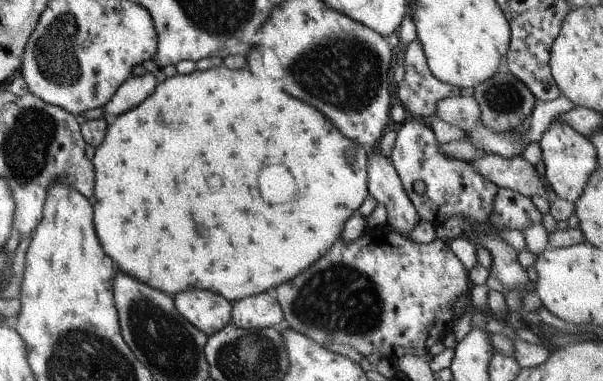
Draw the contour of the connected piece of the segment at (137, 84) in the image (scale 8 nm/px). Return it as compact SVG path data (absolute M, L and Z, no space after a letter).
M140 70L123 81L112 97L103 105L105 114L117 116L123 111L136 107L155 88L156 78L147 71Z

